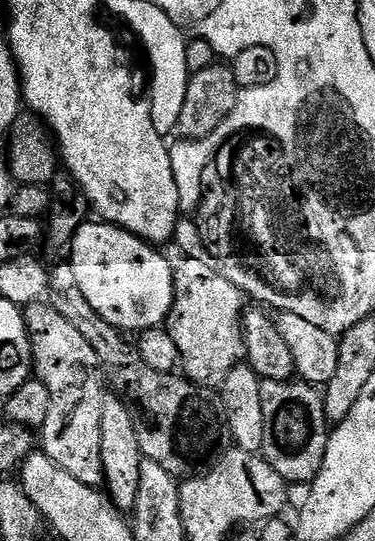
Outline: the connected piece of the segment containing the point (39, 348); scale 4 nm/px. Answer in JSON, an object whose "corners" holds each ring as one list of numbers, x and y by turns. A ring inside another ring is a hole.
{"corners":[[47,302,30,303,24,309,24,314,26,316,26,328,30,334,32,357,34,358,33,374,41,383,48,385,48,393,52,393,52,405,48,405,48,417,40,428,41,450,52,461,56,461,56,465,60,465,60,469,68,469,68,473,72,473,72,477,76,477,76,481,84,481,84,485,88,485,89,487,101,488,106,474,104,473,104,461,100,457,100,409,104,409,104,401,108,398,108,380,104,374,100,357,96,357,96,349,92,349,92,345,88,345,87,339,65,317,60,317,60,313,56,313,56,309,52,309]]}

